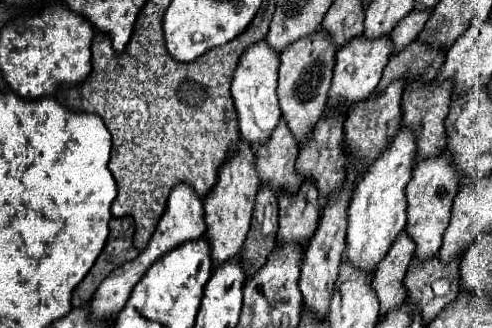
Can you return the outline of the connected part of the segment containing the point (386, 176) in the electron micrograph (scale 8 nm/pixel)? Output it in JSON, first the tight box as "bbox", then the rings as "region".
{"bbox":[345,129,415,275],"region":[[[401,129],[389,149],[367,169],[363,179],[357,181],[353,195],[349,199],[347,209],[347,247],[345,247],[345,261],[361,269],[367,275],[373,275],[377,265],[389,253],[393,241],[405,229],[405,185],[411,179],[413,171],[413,157],[415,157],[415,143],[413,135],[407,129]]]}

